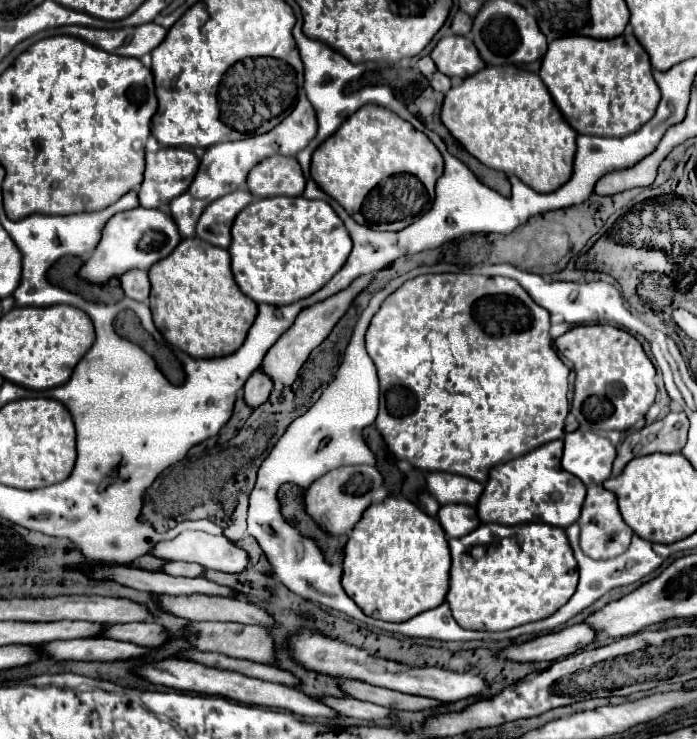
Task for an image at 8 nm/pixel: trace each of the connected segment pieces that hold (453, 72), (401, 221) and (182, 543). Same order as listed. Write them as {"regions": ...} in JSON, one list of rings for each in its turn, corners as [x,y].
{"regions":[[[[443,36],[433,48],[431,58],[437,70],[449,78],[467,78],[485,68],[485,62],[481,62],[477,48],[465,36]]],[[[377,104],[361,106],[335,134],[319,144],[311,158],[311,178],[315,184],[335,198],[357,224],[373,230],[403,230],[417,222],[435,200],[435,182],[441,174],[443,158],[435,144],[407,120]]],[[[185,530],[173,540],[163,540],[155,544],[153,556],[161,560],[183,560],[197,562],[203,568],[239,574],[247,570],[247,554],[225,536],[211,536],[207,532]]]]}

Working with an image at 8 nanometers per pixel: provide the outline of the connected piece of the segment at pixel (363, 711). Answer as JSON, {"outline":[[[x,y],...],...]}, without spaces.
{"outline":[[[321,696],[317,700],[321,700],[323,704],[327,704],[333,710],[337,710],[339,714],[353,716],[353,718],[359,718],[359,720],[377,720],[377,718],[387,718],[391,714],[389,708],[381,708],[377,704],[355,700],[355,698],[349,698],[349,696],[345,696],[345,698]]]}

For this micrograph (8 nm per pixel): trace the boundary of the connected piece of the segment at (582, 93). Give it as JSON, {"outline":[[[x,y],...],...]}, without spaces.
{"outline":[[[629,28],[615,38],[565,36],[549,42],[539,76],[577,134],[615,138],[633,134],[653,118],[661,98],[649,56]]]}

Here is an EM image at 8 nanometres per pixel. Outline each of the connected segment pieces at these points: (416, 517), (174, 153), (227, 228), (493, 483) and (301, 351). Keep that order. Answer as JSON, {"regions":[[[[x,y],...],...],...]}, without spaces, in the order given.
{"regions":[[[[389,496],[369,506],[349,534],[343,560],[343,586],[367,616],[405,622],[445,602],[449,568],[449,544],[441,524],[411,500]]],[[[151,135],[145,148],[145,171],[139,190],[139,204],[143,208],[165,208],[175,196],[183,194],[197,174],[199,160],[191,149],[162,147]]],[[[235,190],[227,196],[211,202],[203,210],[203,214],[197,222],[197,238],[201,238],[203,242],[209,242],[213,246],[227,248],[231,242],[233,220],[247,204],[251,204],[251,200],[253,200],[251,192]]],[[[553,440],[525,456],[495,466],[489,472],[489,480],[477,504],[481,522],[495,522],[503,526],[543,522],[559,528],[567,528],[577,522],[587,488],[577,476],[561,470],[561,450],[563,442]]],[[[367,274],[367,276],[361,276],[357,278],[357,282],[353,282],[349,288],[345,288],[343,292],[337,292],[335,296],[319,302],[319,304],[313,304],[309,308],[305,308],[295,324],[275,342],[275,346],[269,348],[269,352],[265,354],[263,362],[261,362],[261,370],[265,376],[271,378],[273,384],[281,384],[281,386],[291,386],[295,380],[297,380],[297,374],[301,370],[301,366],[305,364],[305,360],[309,358],[311,350],[317,348],[325,338],[327,334],[333,330],[333,326],[337,324],[337,320],[347,312],[347,308],[351,306],[351,300],[369,284],[369,280],[373,278],[373,274]]]]}

